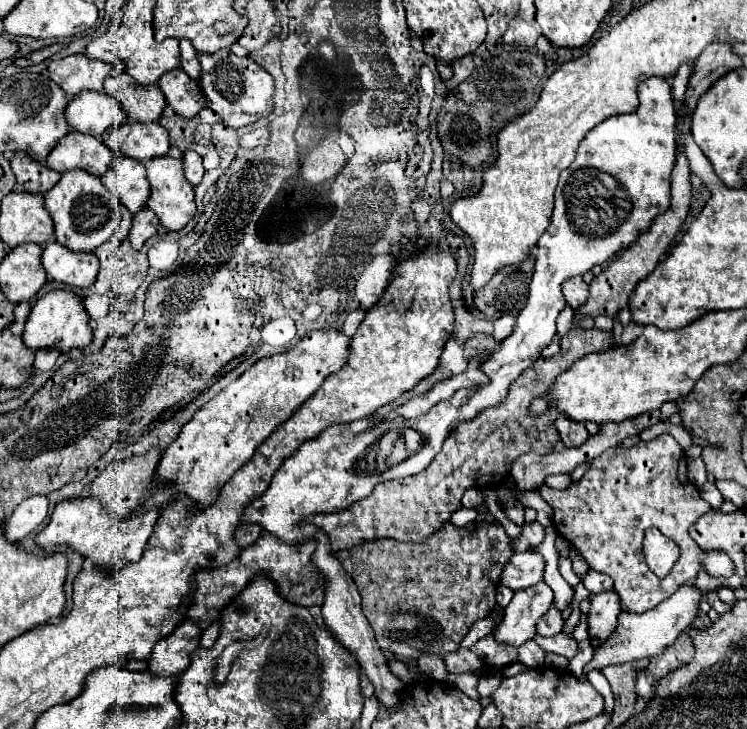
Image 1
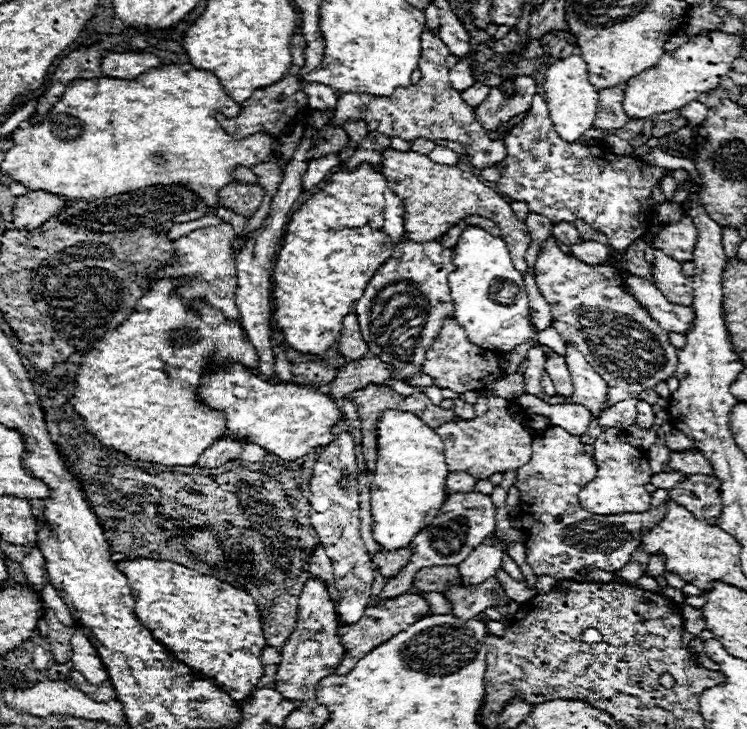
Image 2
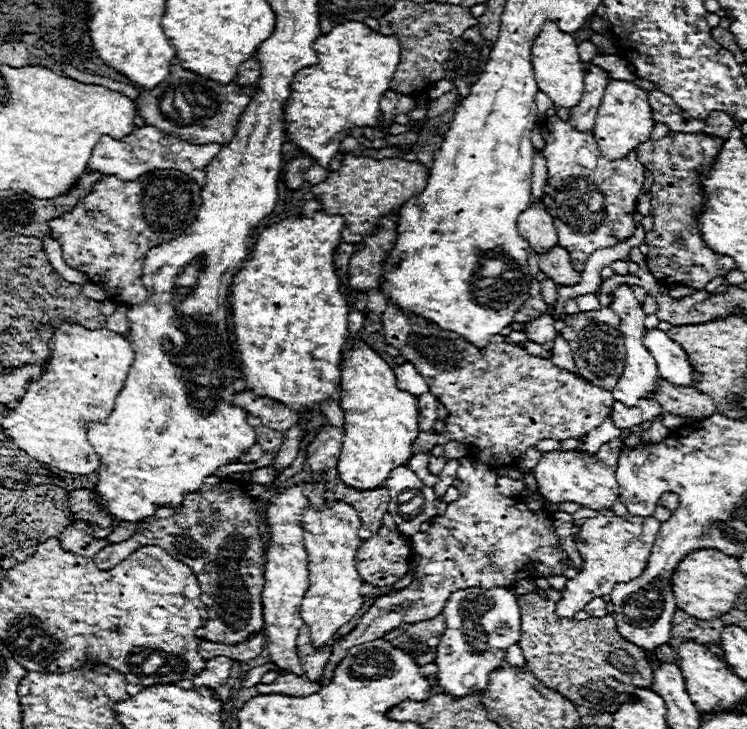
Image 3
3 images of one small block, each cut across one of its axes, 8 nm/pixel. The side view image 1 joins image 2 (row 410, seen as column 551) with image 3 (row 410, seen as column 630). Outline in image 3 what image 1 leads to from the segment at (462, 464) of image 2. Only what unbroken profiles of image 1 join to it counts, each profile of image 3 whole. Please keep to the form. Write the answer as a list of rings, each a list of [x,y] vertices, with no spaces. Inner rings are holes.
[[[390,300],[386,312],[382,314],[382,326],[384,326],[386,342],[396,346],[400,354],[416,366],[416,370],[424,376],[426,384],[430,386],[430,392],[438,396],[438,400],[448,410],[444,432],[436,432],[436,430],[422,432],[418,440],[414,440],[414,454],[430,452],[436,444],[444,446],[456,440],[466,444],[470,450],[484,450],[484,452],[468,452],[470,458],[480,464],[486,464],[490,468],[510,466],[528,448],[534,448],[540,440],[544,438],[566,440],[566,438],[584,436],[586,432],[602,424],[612,412],[614,400],[610,400],[610,392],[598,386],[590,386],[576,374],[554,366],[550,358],[532,356],[518,344],[508,344],[504,336],[496,336],[500,340],[490,342],[486,348],[474,348],[472,344],[454,336],[454,332],[444,332],[438,326],[428,324],[420,316],[404,314]]]

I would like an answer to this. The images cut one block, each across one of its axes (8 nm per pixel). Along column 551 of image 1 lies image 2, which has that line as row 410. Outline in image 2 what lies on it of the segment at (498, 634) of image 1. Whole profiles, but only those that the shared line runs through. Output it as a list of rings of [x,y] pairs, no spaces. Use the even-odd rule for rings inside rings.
[[[574,346],[566,348],[566,364],[574,380],[574,394],[570,404],[582,404],[590,410],[594,418],[598,418],[604,410],[608,410],[606,382],[594,372],[594,368],[584,360],[584,356]]]

